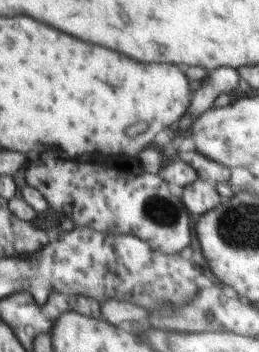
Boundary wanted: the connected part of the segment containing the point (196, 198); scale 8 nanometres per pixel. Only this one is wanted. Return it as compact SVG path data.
M198 178L183 188L181 199L192 215L202 216L205 212L216 208L223 198L216 191L214 183Z

